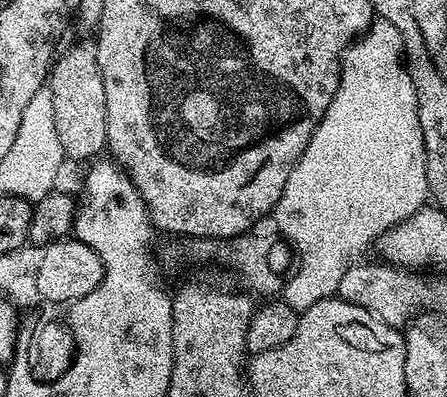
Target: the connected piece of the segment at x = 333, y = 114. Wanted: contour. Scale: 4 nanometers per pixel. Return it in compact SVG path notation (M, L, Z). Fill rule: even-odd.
M383 20L373 21L372 25L345 50L340 64L338 92L334 96L330 108L326 108L324 119L316 125L316 131L310 136L302 156L296 161L296 167L290 172L290 180L286 180L286 188L282 188L282 196L270 215L271 221L276 221L276 226L280 229L277 230L279 237L292 247L295 261L298 263L295 269L291 271L290 277L285 281L282 291L283 302L292 310L303 312L314 304L318 304L318 300L333 297L338 288L338 280L342 280L342 276L346 276L346 268L355 266L360 262L367 255L364 253L375 247L377 238L382 237L387 230L394 228L402 220L414 216L414 212L418 212L429 201L430 195L426 180L426 152L422 140L422 124L418 124L418 100L414 92L414 84L410 84L410 76L404 67L403 56L402 36L398 36L398 28L394 28L394 24Z

